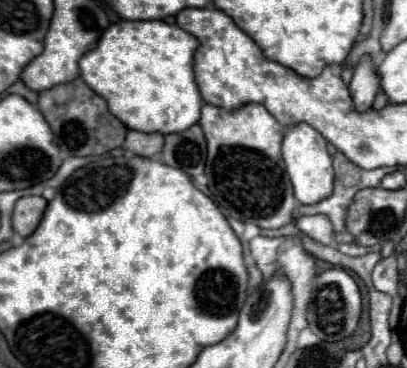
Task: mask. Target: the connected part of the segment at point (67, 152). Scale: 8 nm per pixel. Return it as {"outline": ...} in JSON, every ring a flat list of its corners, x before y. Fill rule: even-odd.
{"outline":[[81,77,55,85,47,91,39,93,39,111,51,125,55,133,55,143,61,149,61,157,87,157,87,155,103,155,111,149,123,147,127,127,109,113,107,103,101,95,97,95]]}

